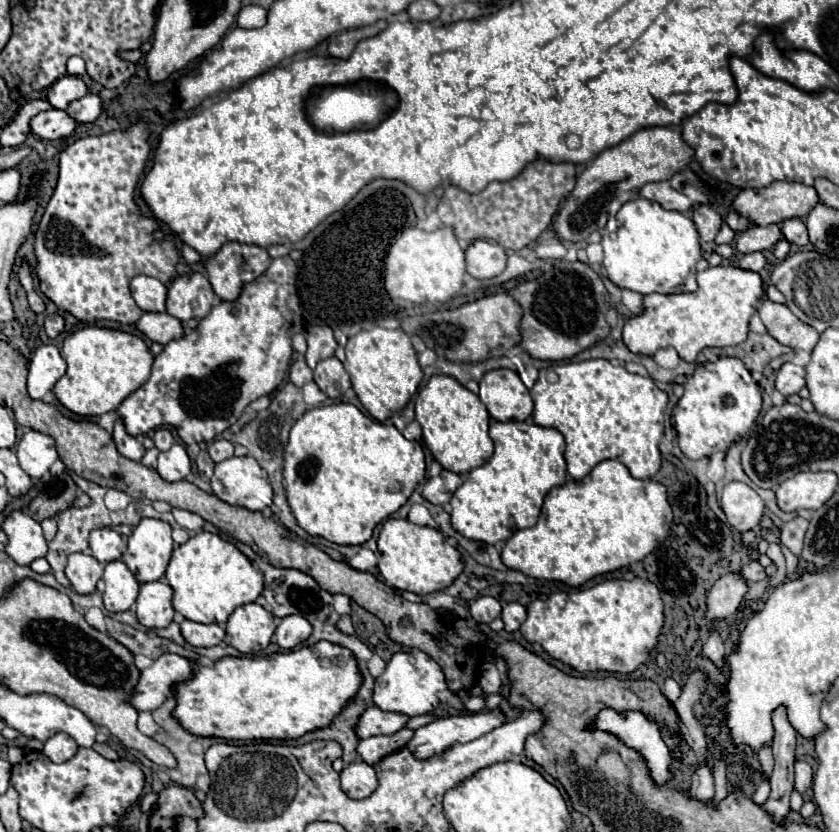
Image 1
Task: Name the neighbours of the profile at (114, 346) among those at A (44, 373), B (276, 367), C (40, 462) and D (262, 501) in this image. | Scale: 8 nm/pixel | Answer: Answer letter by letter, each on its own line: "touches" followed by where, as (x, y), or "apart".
A: touches (66, 365)
B: touches (138, 386)
C: apart
D: apart

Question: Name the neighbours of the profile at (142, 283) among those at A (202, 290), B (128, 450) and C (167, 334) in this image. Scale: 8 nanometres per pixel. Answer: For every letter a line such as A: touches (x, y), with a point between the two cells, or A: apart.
A: touches (166, 298)
B: apart
C: touches (154, 312)

